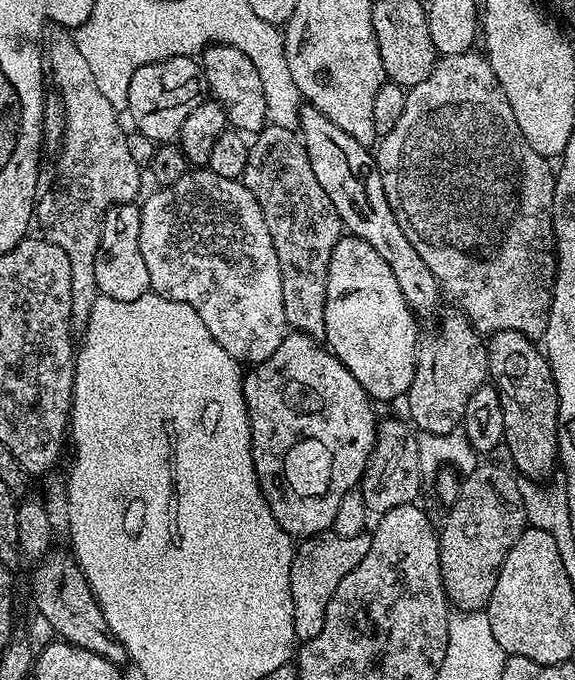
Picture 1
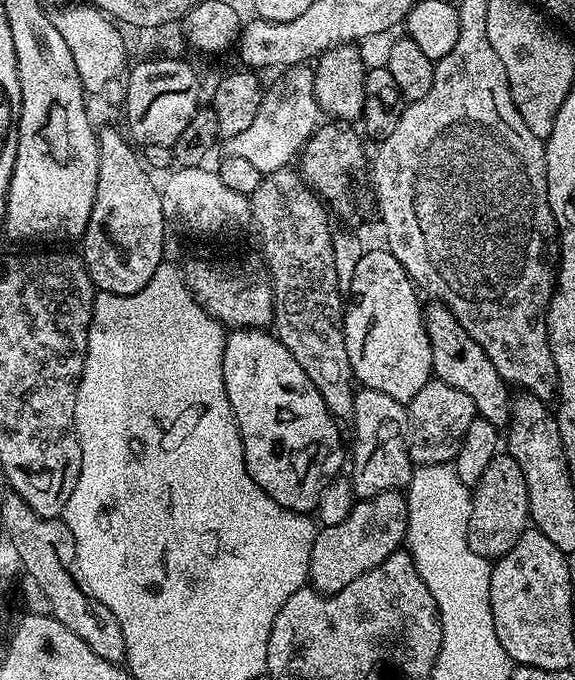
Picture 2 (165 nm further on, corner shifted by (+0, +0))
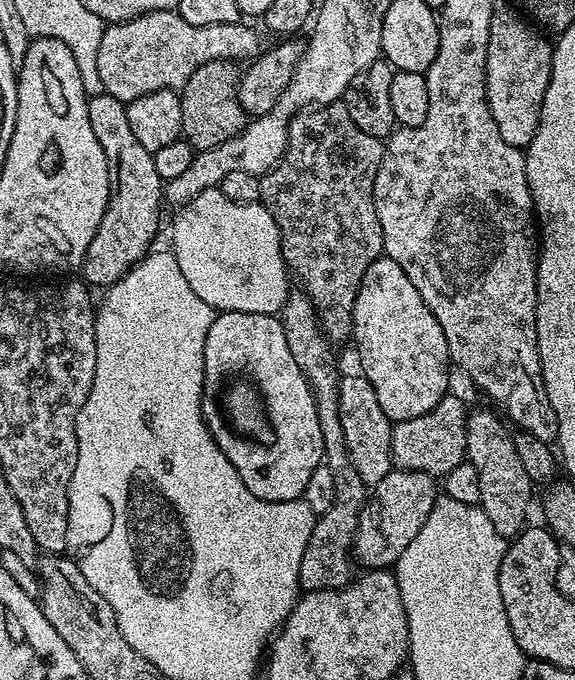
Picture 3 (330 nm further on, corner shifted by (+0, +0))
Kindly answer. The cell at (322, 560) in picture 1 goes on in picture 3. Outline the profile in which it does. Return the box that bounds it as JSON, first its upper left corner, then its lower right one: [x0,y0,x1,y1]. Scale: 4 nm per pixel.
[353,468,438,570]

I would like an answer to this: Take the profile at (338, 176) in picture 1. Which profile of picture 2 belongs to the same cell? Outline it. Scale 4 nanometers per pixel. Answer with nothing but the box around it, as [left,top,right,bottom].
[423,302,512,430]

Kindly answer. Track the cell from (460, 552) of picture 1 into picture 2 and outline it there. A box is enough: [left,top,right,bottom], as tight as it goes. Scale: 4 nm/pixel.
[468,454,529,562]

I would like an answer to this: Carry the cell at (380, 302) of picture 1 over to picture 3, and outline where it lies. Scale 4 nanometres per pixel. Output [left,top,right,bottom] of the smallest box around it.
[352,256,449,420]

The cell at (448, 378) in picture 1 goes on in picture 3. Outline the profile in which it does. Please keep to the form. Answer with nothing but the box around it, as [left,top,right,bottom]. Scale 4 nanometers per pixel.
[392,394,469,478]

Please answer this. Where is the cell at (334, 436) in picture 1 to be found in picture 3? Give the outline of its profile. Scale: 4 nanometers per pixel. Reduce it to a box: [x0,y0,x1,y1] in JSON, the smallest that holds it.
[200,312,324,502]

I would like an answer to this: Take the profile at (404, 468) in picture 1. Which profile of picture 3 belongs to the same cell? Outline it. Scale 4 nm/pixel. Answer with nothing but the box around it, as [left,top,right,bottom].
[338,374,394,486]

